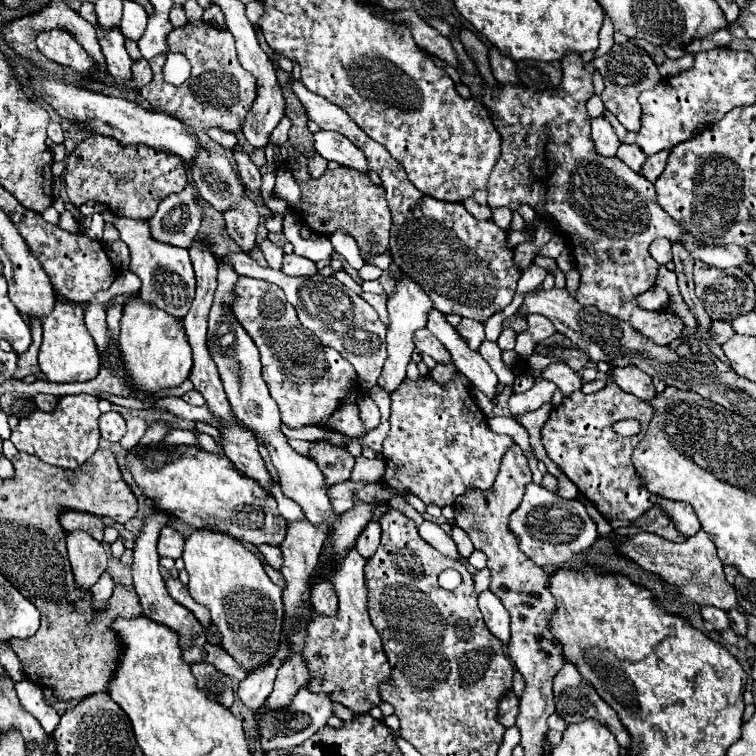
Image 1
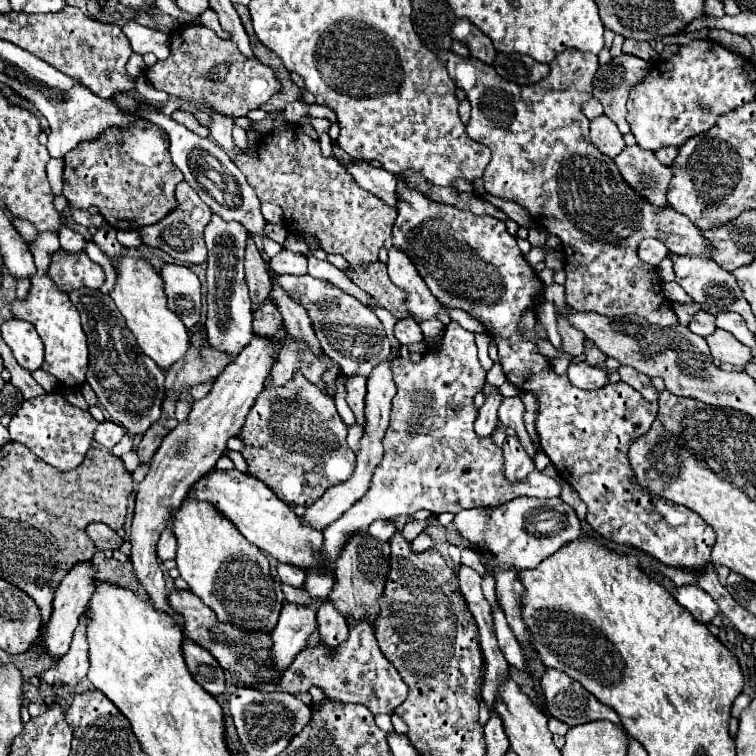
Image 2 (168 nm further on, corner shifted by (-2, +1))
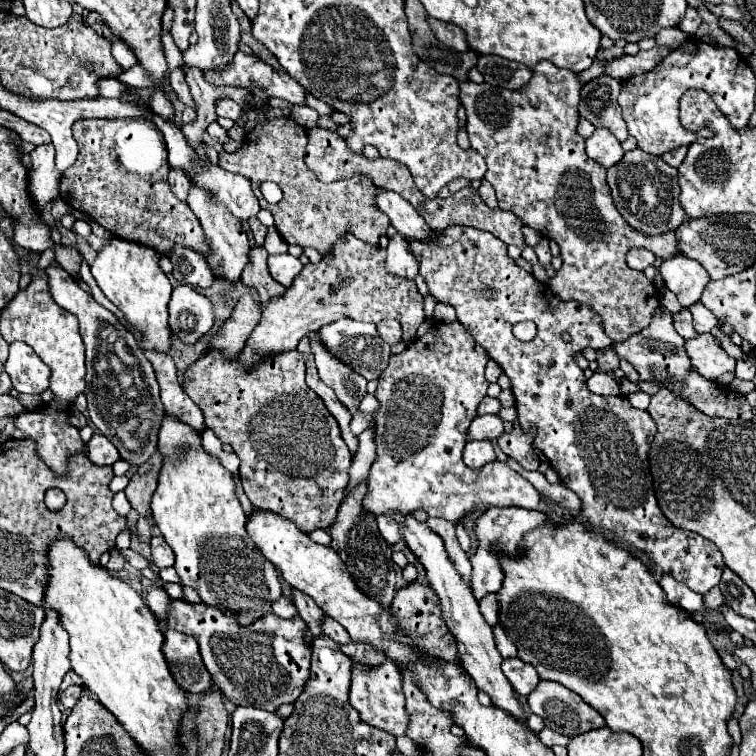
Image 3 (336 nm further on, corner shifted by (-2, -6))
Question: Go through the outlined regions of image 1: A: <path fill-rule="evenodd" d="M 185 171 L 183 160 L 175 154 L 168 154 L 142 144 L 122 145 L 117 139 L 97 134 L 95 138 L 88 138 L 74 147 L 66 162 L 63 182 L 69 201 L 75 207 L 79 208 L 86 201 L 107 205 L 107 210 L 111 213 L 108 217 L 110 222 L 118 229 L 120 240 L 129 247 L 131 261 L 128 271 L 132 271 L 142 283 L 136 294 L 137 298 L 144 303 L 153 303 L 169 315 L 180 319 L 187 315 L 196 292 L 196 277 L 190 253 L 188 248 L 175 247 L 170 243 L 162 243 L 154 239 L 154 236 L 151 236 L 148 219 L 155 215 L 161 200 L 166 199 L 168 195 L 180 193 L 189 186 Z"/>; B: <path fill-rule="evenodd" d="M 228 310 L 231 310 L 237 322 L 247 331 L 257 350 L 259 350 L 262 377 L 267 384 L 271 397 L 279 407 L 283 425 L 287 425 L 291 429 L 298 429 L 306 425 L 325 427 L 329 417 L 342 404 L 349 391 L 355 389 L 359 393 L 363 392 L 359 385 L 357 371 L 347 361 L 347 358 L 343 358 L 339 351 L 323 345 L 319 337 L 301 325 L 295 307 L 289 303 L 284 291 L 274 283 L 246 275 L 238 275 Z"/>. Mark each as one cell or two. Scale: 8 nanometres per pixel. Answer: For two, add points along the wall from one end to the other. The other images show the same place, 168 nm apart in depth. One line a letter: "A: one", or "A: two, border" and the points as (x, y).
A: two, border (111, 215), (124, 215), (147, 220)
B: one

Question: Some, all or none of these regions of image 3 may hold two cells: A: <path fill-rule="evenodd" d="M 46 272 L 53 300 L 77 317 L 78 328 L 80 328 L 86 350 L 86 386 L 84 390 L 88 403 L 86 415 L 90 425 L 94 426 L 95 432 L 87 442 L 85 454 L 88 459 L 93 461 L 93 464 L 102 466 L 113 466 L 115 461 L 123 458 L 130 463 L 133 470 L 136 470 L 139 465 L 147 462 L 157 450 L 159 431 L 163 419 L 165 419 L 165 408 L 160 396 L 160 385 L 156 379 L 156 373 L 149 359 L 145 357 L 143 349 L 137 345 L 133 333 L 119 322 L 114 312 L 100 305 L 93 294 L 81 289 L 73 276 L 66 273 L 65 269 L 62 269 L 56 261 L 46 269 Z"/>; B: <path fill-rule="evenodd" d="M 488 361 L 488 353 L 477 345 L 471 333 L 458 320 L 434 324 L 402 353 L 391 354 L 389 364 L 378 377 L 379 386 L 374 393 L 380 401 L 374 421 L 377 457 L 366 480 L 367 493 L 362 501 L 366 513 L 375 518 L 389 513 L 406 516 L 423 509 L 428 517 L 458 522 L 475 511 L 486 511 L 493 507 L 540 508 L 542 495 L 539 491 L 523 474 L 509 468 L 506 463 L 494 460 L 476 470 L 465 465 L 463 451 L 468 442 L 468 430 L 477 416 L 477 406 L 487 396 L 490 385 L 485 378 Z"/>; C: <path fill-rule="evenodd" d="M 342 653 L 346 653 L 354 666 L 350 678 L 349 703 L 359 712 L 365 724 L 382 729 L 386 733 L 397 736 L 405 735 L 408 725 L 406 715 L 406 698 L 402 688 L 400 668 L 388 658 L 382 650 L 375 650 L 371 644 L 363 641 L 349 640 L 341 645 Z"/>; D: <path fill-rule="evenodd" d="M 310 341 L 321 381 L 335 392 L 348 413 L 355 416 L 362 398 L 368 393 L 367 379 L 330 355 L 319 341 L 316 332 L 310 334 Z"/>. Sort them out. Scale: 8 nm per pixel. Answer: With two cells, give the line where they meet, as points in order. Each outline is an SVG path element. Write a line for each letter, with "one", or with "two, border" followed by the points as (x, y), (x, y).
A: two, border (95, 431), (99, 431), (116, 448), (120, 457)
B: one
C: two, border (386, 658), (379, 664), (371, 666), (360, 663), (354, 664)
D: one

